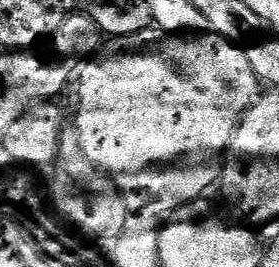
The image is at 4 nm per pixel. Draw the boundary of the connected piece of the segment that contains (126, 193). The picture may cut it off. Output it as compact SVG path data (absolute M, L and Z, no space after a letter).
M207 32L202 36L188 37L186 40L179 36L171 36L163 41L167 42L161 43L156 50L127 50L124 54L107 54L104 58L99 58L100 56L92 56L86 59L86 61L84 61L77 70L77 82L79 78L79 107L75 110L75 130L73 130L73 137L78 140L79 147L81 148L83 155L85 155L86 158L88 158L88 160L90 160L91 163L93 163L98 170L102 172L102 174L107 175L107 177L111 179L115 189L118 190L119 194L123 198L123 203L127 205L128 211L130 211L132 215L139 214L142 210L144 210L147 214L167 214L170 210L179 210L182 206L189 205L194 198L201 197L202 194L214 184L214 182L216 185L217 179L221 174L221 157L219 158L219 153L221 153L222 150L226 151L228 147L230 147L231 133L233 133L233 131L235 131L235 127L238 126L239 119L242 118L245 111L248 110L248 108L253 105L257 99L259 99L259 95L261 93L261 83L259 78L253 72L253 68L249 64L249 60L245 60L245 52L241 52L241 48L237 48L229 40L218 38L215 34Z

